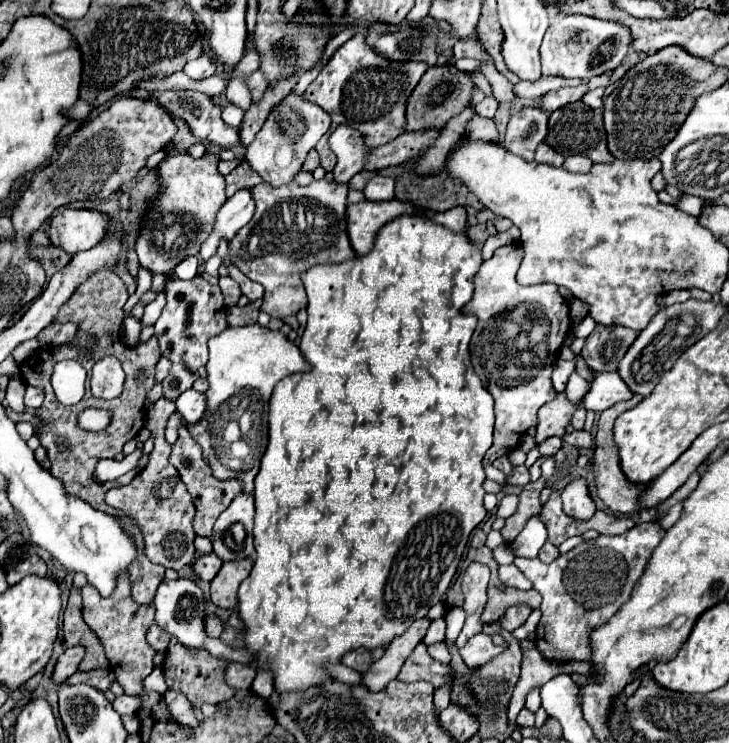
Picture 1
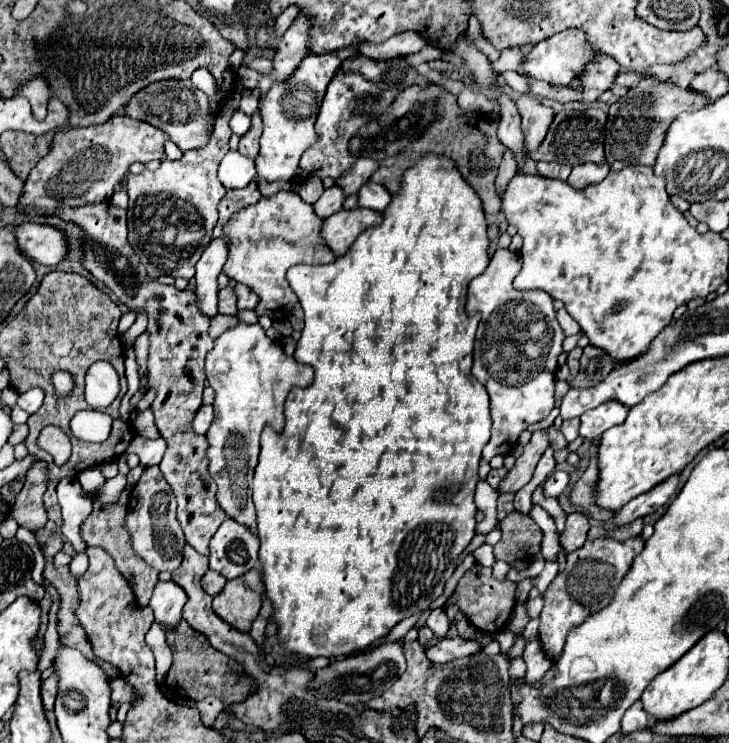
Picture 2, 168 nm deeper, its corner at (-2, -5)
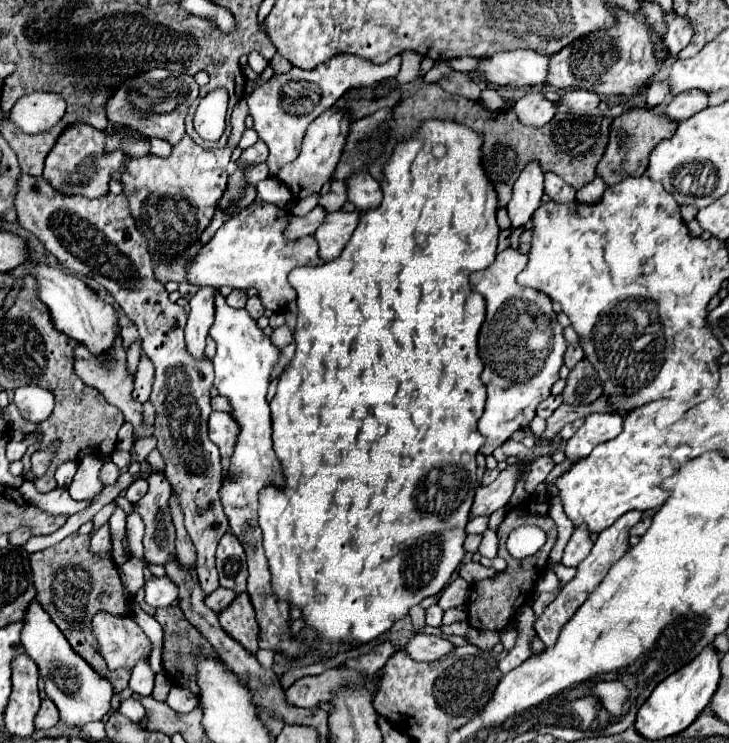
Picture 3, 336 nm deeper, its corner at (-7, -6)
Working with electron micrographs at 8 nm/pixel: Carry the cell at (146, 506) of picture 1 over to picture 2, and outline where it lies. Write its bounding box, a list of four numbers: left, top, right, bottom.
[125,465,185,571]

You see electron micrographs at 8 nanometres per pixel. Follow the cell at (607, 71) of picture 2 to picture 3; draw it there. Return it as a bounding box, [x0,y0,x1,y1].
[548,2,664,96]

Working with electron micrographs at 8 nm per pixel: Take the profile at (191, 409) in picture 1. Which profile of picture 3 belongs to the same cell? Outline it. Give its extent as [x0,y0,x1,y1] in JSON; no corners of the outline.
[208,412,236,460]

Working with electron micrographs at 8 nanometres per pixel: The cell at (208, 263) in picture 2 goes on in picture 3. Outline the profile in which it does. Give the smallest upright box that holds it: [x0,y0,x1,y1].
[186,286,216,358]

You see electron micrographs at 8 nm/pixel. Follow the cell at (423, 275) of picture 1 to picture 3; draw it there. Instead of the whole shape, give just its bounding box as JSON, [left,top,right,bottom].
[258,120,500,646]

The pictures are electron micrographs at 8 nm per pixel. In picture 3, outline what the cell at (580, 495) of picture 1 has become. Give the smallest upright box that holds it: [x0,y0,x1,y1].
[562,524,592,566]

